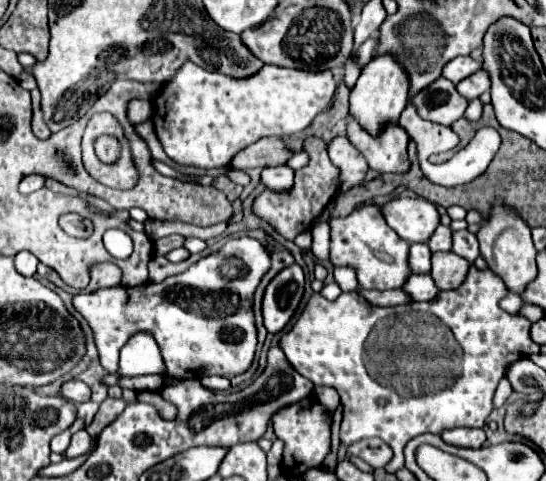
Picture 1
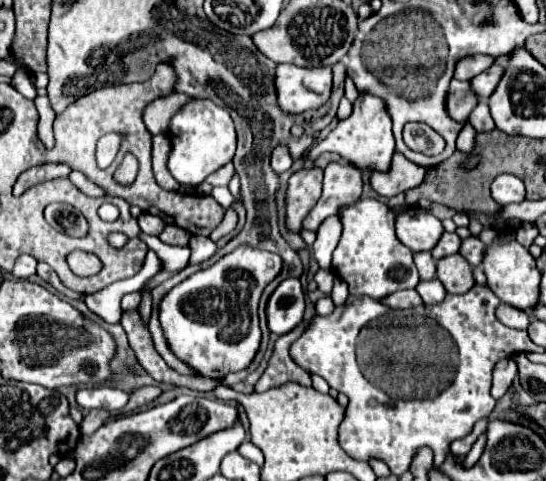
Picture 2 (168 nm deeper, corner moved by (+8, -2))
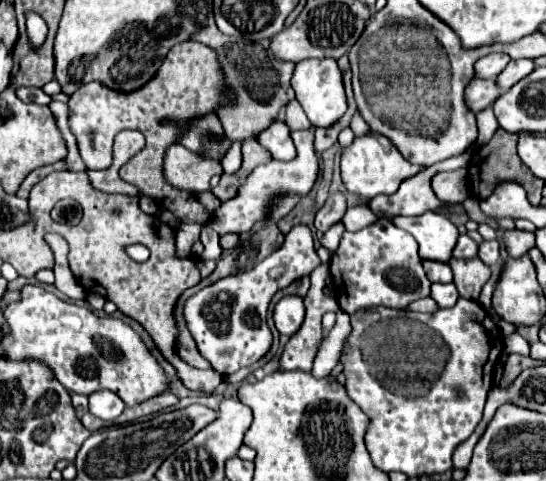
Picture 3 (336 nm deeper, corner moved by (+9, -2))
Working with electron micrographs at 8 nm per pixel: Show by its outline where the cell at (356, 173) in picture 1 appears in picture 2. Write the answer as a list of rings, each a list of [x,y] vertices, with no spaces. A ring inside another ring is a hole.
[[[331,162],[325,168],[323,194],[315,208],[303,220],[305,230],[317,230],[321,222],[333,214],[339,214],[345,206],[351,206],[361,196],[361,172],[353,170],[347,162]]]

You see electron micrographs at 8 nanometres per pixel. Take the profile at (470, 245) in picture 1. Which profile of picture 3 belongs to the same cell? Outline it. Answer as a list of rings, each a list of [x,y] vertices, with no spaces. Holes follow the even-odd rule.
[[[484,240],[482,244],[478,244],[478,258],[486,264],[486,266],[494,266],[500,262],[500,242],[498,240]]]

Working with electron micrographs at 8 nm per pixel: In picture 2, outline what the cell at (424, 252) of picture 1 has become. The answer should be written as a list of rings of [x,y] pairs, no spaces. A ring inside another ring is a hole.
[[[421,252],[421,254],[415,254],[413,258],[421,280],[433,280],[437,274],[437,260],[433,260],[431,252]]]

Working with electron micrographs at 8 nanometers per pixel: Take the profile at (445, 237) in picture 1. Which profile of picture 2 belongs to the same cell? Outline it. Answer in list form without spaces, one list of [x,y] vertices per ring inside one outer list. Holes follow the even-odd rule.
[[[445,232],[445,234],[441,236],[441,242],[431,250],[431,254],[433,254],[433,258],[439,260],[439,258],[445,258],[445,256],[449,256],[449,254],[457,254],[459,248],[461,248],[461,238],[459,238],[457,234]]]

